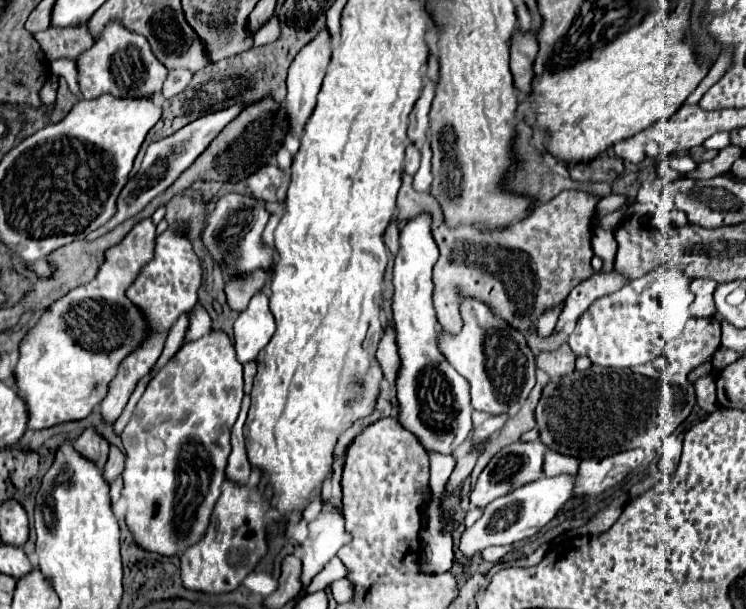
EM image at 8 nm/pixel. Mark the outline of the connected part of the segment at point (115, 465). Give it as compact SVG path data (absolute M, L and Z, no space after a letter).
M112 446L108 462L104 466L104 478L106 478L106 482L112 484L122 474L122 470L124 470L124 454L116 446Z

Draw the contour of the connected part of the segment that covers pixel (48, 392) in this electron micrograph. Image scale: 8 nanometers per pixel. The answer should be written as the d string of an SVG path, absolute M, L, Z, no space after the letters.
M142 220L118 246L106 250L106 262L102 264L96 278L56 300L48 308L48 312L42 314L38 326L32 328L22 340L16 366L16 392L20 394L20 398L26 400L26 406L30 410L30 420L27 422L30 430L44 430L56 424L84 420L102 402L102 398L106 398L108 386L118 372L122 358L126 358L126 354L132 354L138 348L138 342L146 338L146 322L142 322L142 314L138 314L138 308L126 298L126 290L134 282L134 278L138 278L142 266L150 262L150 258L154 258L154 240L156 226L152 224L152 220Z

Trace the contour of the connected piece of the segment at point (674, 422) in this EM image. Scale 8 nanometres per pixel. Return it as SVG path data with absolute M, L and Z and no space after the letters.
M692 318L686 322L684 332L674 340L666 344L666 350L654 362L626 368L626 370L610 370L604 366L590 366L584 372L574 370L572 374L566 374L560 378L560 382L548 382L542 388L540 402L536 406L536 424L540 430L540 440L550 450L572 456L578 460L586 458L606 458L624 450L634 448L634 438L642 436L648 438L648 432L664 432L672 434L680 422L684 422L694 404L696 404L696 392L694 384L688 382L690 370L706 362L716 348L720 346L720 322L716 318Z

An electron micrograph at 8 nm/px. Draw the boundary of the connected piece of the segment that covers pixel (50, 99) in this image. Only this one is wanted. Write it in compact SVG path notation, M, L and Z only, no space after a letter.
M48 80L48 82L42 86L40 100L42 100L42 104L54 104L54 100L56 100L56 82L54 82L54 80Z

